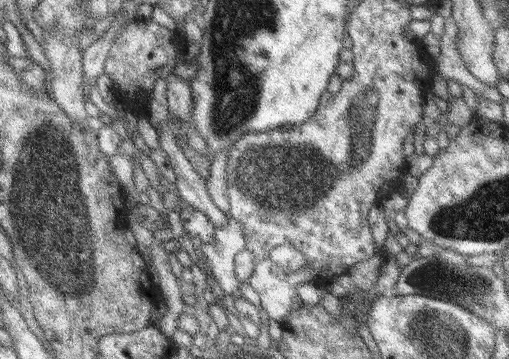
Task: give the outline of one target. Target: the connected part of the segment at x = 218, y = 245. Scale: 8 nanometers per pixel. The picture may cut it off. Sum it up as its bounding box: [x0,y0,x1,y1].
[200,218,243,295]

